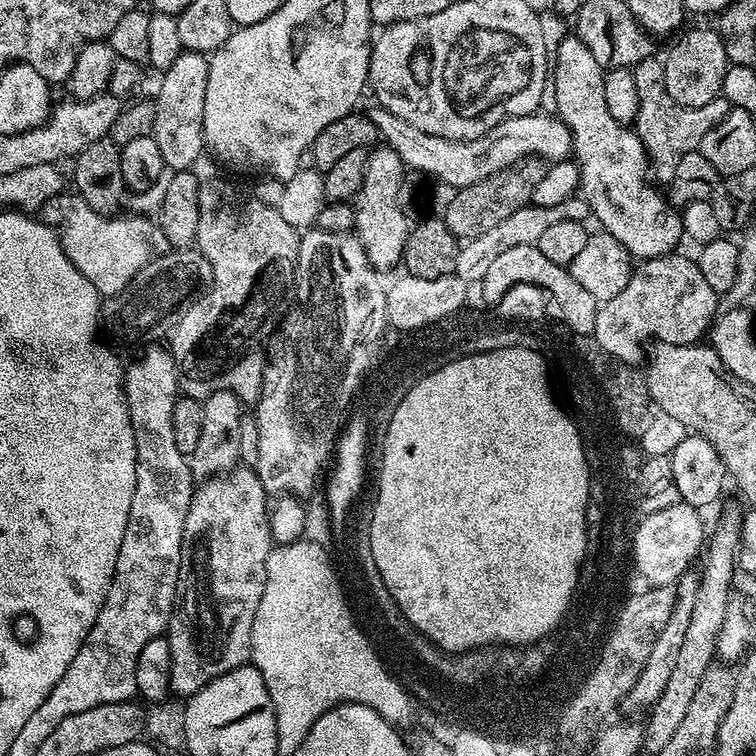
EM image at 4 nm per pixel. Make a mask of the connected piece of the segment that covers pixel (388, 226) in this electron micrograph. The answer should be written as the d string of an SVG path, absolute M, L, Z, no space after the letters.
M376 146L368 152L364 181L354 198L356 227L354 234L366 250L366 258L373 268L385 270L401 263L404 258L406 238L410 231L409 213L400 204L400 191L406 183L406 169L402 158L393 148Z

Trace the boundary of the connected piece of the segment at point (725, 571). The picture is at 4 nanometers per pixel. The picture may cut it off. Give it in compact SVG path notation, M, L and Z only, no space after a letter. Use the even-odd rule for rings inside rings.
M728 508L720 516L716 529L711 529L706 540L706 554L704 569L699 569L700 585L698 594L694 597L694 611L690 614L690 627L686 630L686 639L682 642L682 651L678 654L678 662L671 671L670 682L666 682L666 690L651 705L648 720L644 725L645 753L659 754L662 746L674 738L682 718L686 718L686 709L694 698L694 690L698 690L698 682L702 682L702 674L706 674L708 668L713 667L716 653L718 634L722 630L722 622L726 618L732 596L732 579L738 576L736 555L738 554L738 542L740 541L740 527L742 526L741 509Z

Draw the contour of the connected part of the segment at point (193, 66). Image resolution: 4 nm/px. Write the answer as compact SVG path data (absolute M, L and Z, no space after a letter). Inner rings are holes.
M182 51L172 66L159 77L160 89L154 95L156 113L151 136L162 150L165 165L172 170L191 169L192 163L206 152L206 78L209 59L199 52Z

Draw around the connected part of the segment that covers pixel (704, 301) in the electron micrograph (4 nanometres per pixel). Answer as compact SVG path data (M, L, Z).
M669 254L659 256L653 260L643 261L633 271L630 282L632 284L632 310L636 310L636 328L630 336L620 336L617 340L619 356L627 360L635 360L639 356L639 339L648 338L661 344L700 344L709 335L713 320L718 315L718 295L710 288L702 276L697 261L692 256Z

